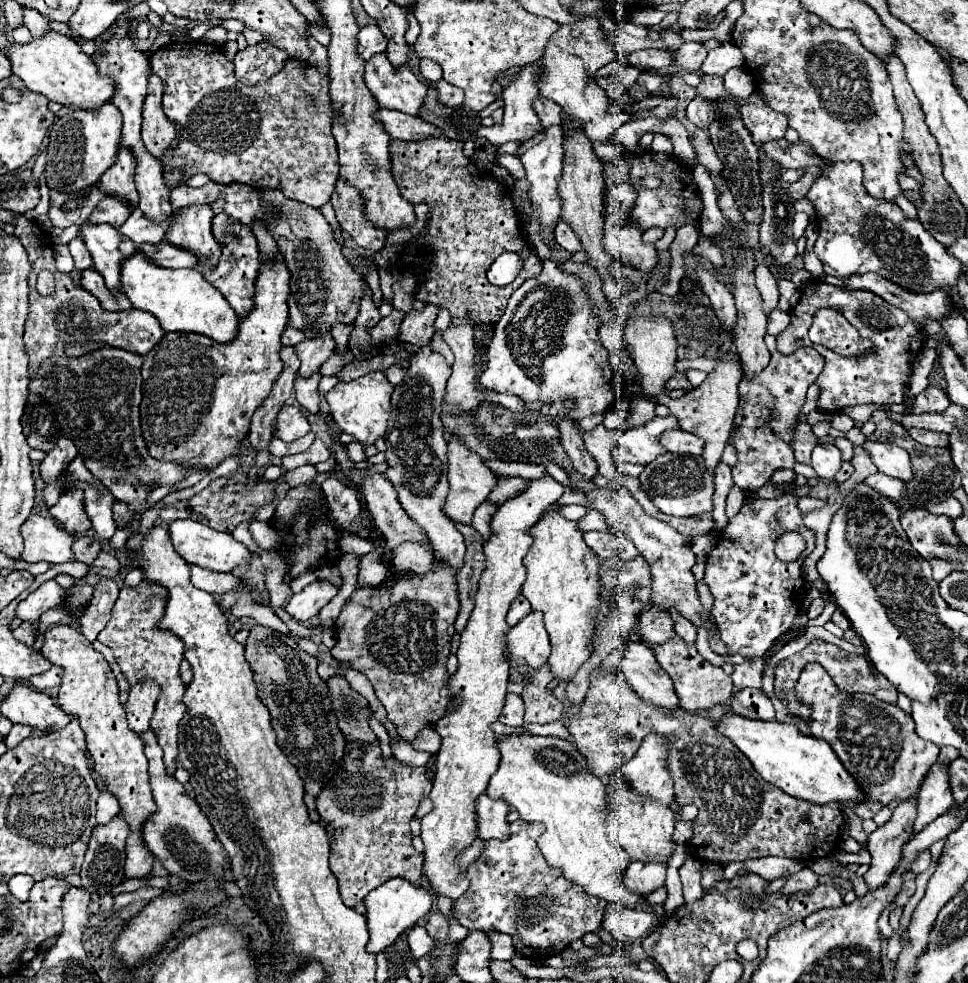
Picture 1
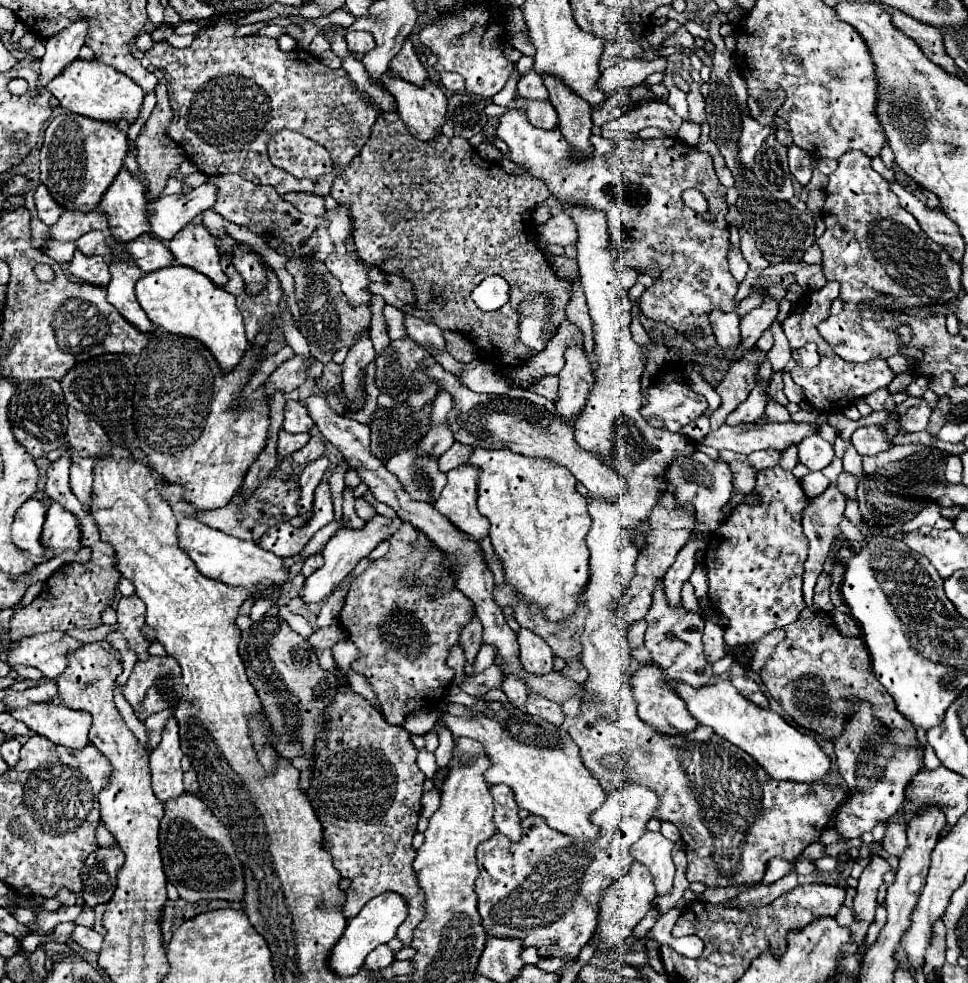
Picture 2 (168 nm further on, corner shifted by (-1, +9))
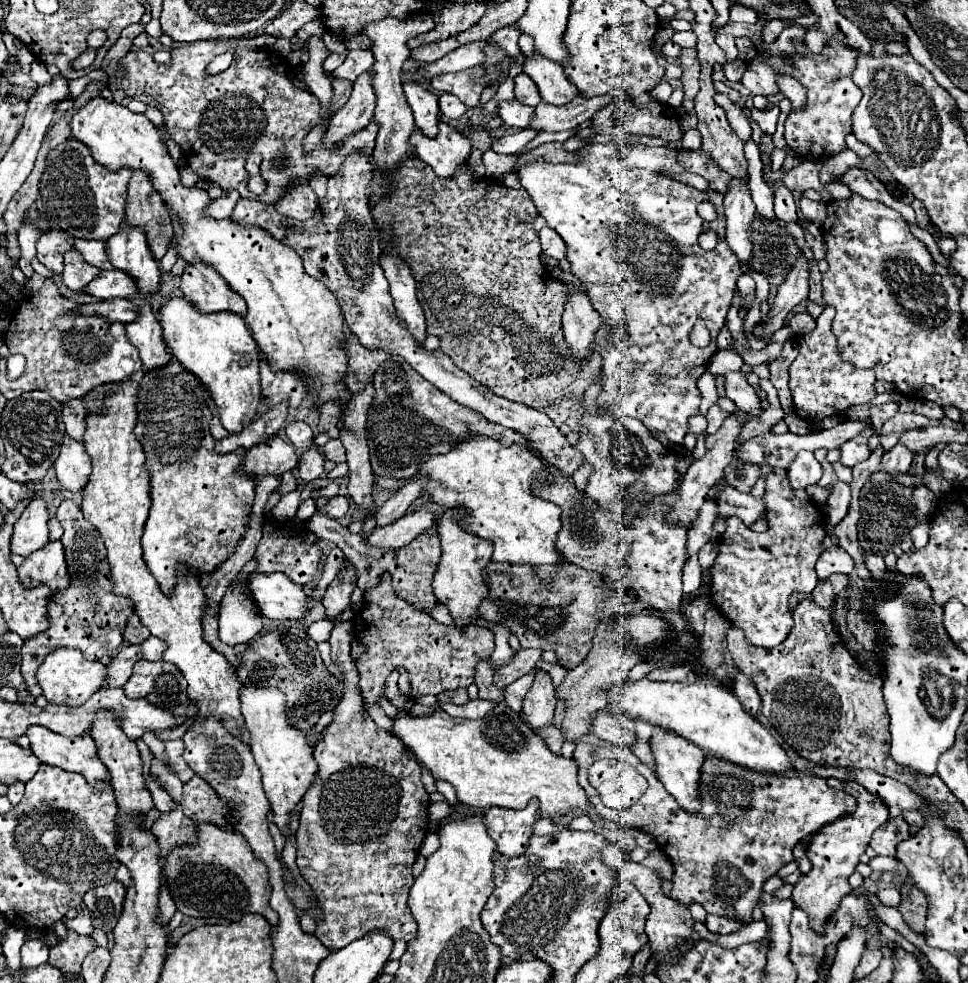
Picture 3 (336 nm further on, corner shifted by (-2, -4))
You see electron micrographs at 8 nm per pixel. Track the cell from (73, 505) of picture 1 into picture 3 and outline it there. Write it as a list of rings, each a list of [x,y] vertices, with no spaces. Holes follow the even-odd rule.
[[[48,541],[48,545],[28,555],[24,563],[18,567],[18,577],[28,587],[46,583],[52,591],[66,589],[70,585],[70,573],[64,559],[62,543]]]

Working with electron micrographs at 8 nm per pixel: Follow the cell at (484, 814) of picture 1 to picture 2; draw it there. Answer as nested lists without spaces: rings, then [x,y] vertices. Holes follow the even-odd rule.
[[[505,784],[491,786],[493,802],[495,802],[495,826],[497,832],[505,834],[511,842],[517,842],[521,838],[521,818],[519,818],[519,806],[515,802],[513,790]]]

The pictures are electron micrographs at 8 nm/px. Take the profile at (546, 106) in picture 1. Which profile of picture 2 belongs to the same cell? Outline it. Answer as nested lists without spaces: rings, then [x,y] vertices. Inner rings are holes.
[[[529,70],[529,72],[519,80],[517,94],[519,94],[519,96],[525,96],[525,98],[531,98],[531,100],[547,100],[547,98],[549,98],[547,88],[543,86],[543,78],[541,78],[535,70]]]

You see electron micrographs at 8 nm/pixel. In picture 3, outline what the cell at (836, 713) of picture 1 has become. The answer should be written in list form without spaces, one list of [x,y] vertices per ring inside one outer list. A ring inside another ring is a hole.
[[[836,779],[832,783],[832,789],[844,789],[846,793],[854,795],[858,801],[858,807],[854,813],[850,813],[842,819],[836,819],[834,823],[828,823],[826,827],[822,827],[822,831],[818,831],[812,837],[808,851],[806,851],[808,859],[812,861],[812,871],[800,877],[800,881],[794,885],[794,893],[792,893],[792,901],[796,903],[796,907],[802,907],[808,913],[810,923],[812,923],[814,931],[818,931],[818,933],[822,933],[822,925],[832,915],[832,911],[838,907],[840,899],[852,891],[848,877],[854,873],[854,867],[860,861],[860,855],[866,851],[872,833],[890,819],[890,811],[882,803],[882,799],[874,797],[862,785],[858,785],[854,781]]]

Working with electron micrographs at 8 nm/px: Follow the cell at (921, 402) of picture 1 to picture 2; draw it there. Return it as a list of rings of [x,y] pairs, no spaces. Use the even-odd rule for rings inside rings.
[[[923,400],[919,406],[913,406],[913,408],[907,410],[907,414],[899,416],[899,430],[897,430],[897,432],[903,432],[903,434],[921,432],[921,430],[927,428],[929,416],[931,416],[931,408],[929,408],[929,404]]]

